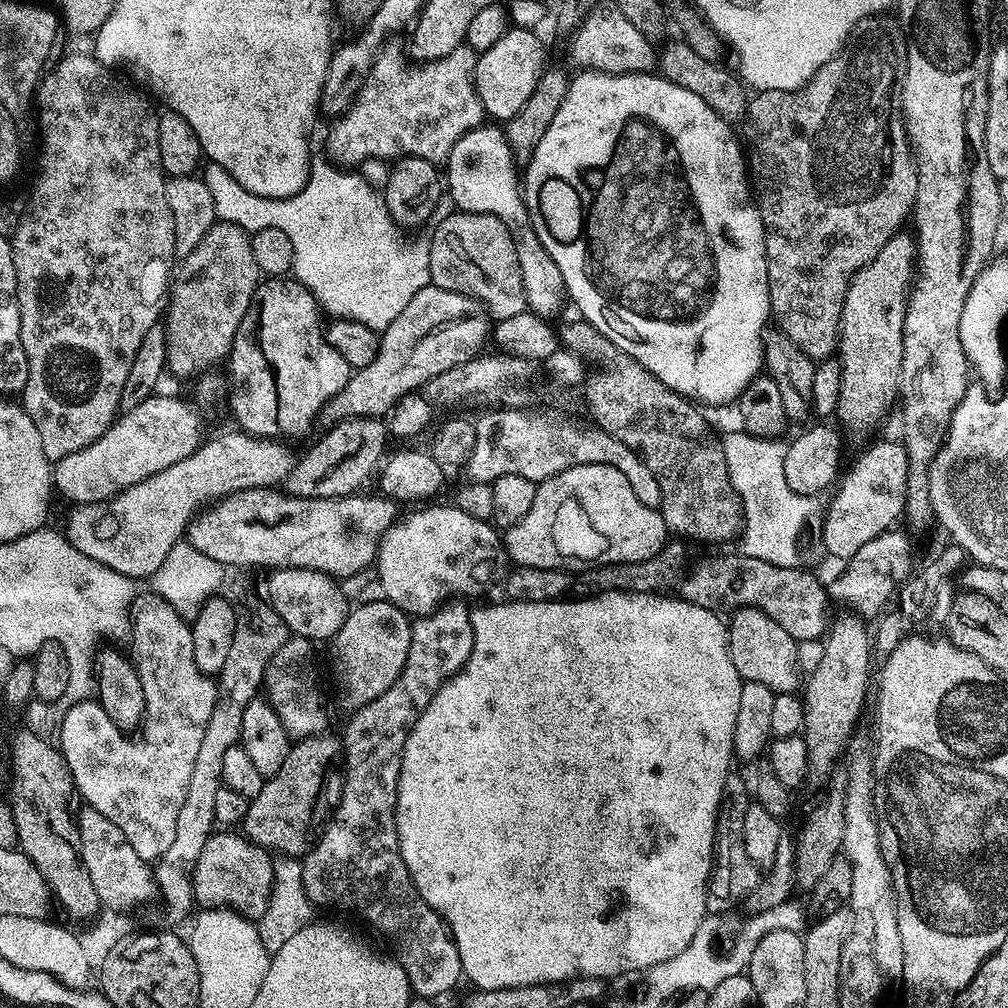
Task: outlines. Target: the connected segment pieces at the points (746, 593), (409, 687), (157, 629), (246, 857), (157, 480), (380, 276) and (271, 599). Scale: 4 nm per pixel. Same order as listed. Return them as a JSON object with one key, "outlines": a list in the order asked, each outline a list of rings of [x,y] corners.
{"outlines":[[[[743,554],[736,556],[714,556],[704,561],[687,577],[688,588],[680,592],[681,597],[710,611],[719,613],[720,608],[757,608],[766,613],[786,634],[795,640],[819,641],[830,627],[828,600],[830,592],[820,585],[820,580],[804,566],[787,568],[762,562],[762,558],[750,558]]],[[[441,607],[431,616],[421,616],[411,621],[409,653],[397,680],[376,700],[356,709],[347,717],[348,725],[342,731],[344,789],[340,804],[331,813],[332,821],[325,826],[320,841],[317,844],[315,841],[309,847],[302,860],[302,882],[313,905],[333,904],[336,908],[349,908],[357,912],[366,923],[373,924],[388,939],[392,947],[391,955],[402,966],[413,993],[420,998],[437,998],[443,992],[450,991],[462,980],[464,970],[456,943],[452,940],[452,933],[444,923],[443,916],[424,901],[422,894],[418,894],[410,878],[410,870],[406,870],[396,829],[396,787],[406,738],[434,694],[438,694],[444,683],[463,668],[474,646],[471,615],[460,616],[458,609],[448,607]]],[[[154,598],[154,600],[146,601],[140,609],[138,608],[135,609],[130,620],[130,633],[132,632],[130,659],[136,665],[136,673],[142,682],[142,694],[144,695],[144,714],[138,728],[140,737],[135,740],[130,736],[132,734],[125,734],[110,718],[110,714],[106,714],[106,710],[102,710],[99,702],[89,698],[79,700],[76,704],[67,705],[63,709],[65,711],[64,717],[61,720],[59,717],[58,720],[58,736],[60,732],[58,749],[64,757],[65,766],[68,768],[75,791],[78,796],[80,792],[81,798],[84,799],[83,803],[89,808],[98,810],[98,814],[102,814],[110,822],[114,822],[114,826],[118,826],[118,830],[122,830],[122,834],[126,834],[126,842],[130,842],[130,846],[134,846],[134,854],[138,854],[138,858],[156,862],[164,857],[166,850],[170,850],[170,842],[174,842],[174,826],[178,822],[178,810],[182,806],[182,798],[186,798],[186,786],[190,786],[190,773],[194,770],[194,761],[197,760],[198,749],[202,746],[202,734],[206,734],[206,722],[210,722],[210,714],[214,714],[217,681],[213,677],[207,676],[202,670],[198,670],[198,662],[194,662],[194,642],[189,621],[183,620],[178,614],[178,610],[174,610],[174,606],[168,604],[164,599]]],[[[216,830],[208,837],[206,846],[202,846],[190,868],[192,895],[195,903],[204,904],[200,906],[205,909],[226,908],[256,922],[270,906],[275,878],[274,860],[269,849],[253,844],[242,834],[236,834],[232,830]]],[[[239,430],[228,432],[225,436],[216,436],[213,440],[205,439],[200,448],[190,454],[190,458],[182,458],[182,462],[166,466],[166,470],[122,490],[118,495],[102,502],[75,505],[68,516],[66,538],[78,551],[86,554],[86,558],[94,558],[94,562],[102,562],[102,566],[110,566],[110,570],[118,574],[133,578],[155,577],[162,562],[166,562],[166,554],[170,554],[175,544],[185,539],[188,525],[201,510],[247,488],[271,488],[279,485],[292,473],[294,458],[278,444],[281,443],[270,438],[250,436]]],[[[313,159],[302,191],[297,196],[287,196],[284,200],[266,198],[246,190],[217,164],[209,163],[208,169],[203,169],[202,179],[210,190],[210,198],[214,198],[217,217],[223,223],[243,228],[249,234],[277,228],[282,230],[282,234],[286,234],[286,238],[290,238],[290,246],[294,246],[292,272],[295,279],[316,297],[317,304],[325,313],[333,312],[333,317],[357,320],[362,322],[362,326],[383,334],[390,322],[394,322],[394,318],[402,314],[404,307],[410,303],[410,298],[414,298],[418,290],[432,284],[428,240],[415,240],[412,237],[415,235],[396,224],[381,189],[364,180],[359,171],[345,170],[324,160]]],[[[277,568],[269,576],[272,577],[268,580],[267,603],[272,605],[292,636],[301,636],[313,642],[328,642],[338,634],[347,620],[350,600],[333,577],[309,568]]]]}

